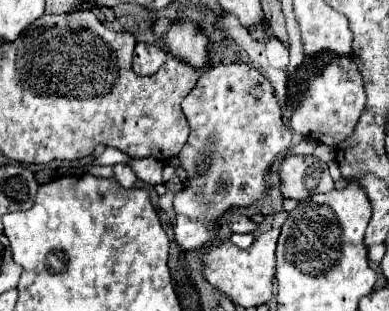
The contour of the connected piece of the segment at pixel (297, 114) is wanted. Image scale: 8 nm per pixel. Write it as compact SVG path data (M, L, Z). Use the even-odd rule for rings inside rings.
M335 57L329 65L325 65L321 75L311 77L307 93L303 95L299 107L291 115L291 129L307 139L319 139L329 147L337 147L347 137L351 137L361 117L363 103L365 103L363 77L355 61L351 57Z

